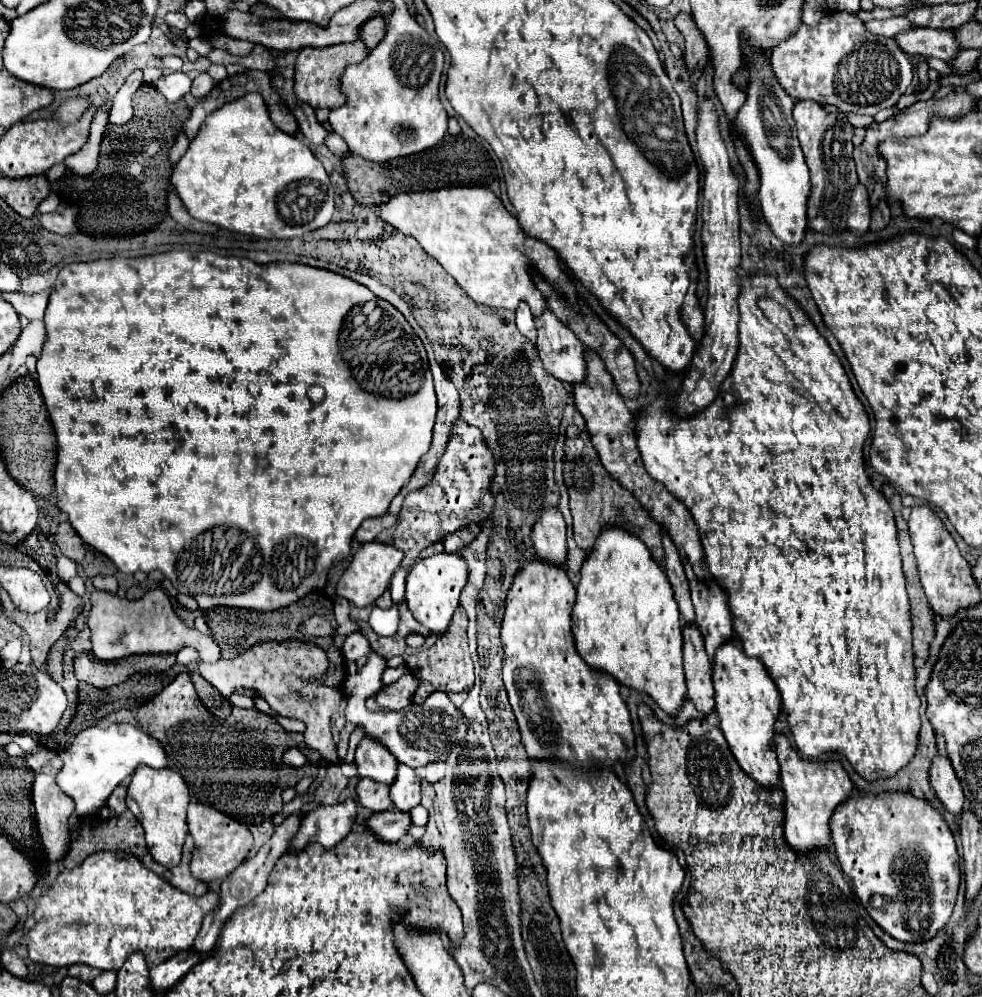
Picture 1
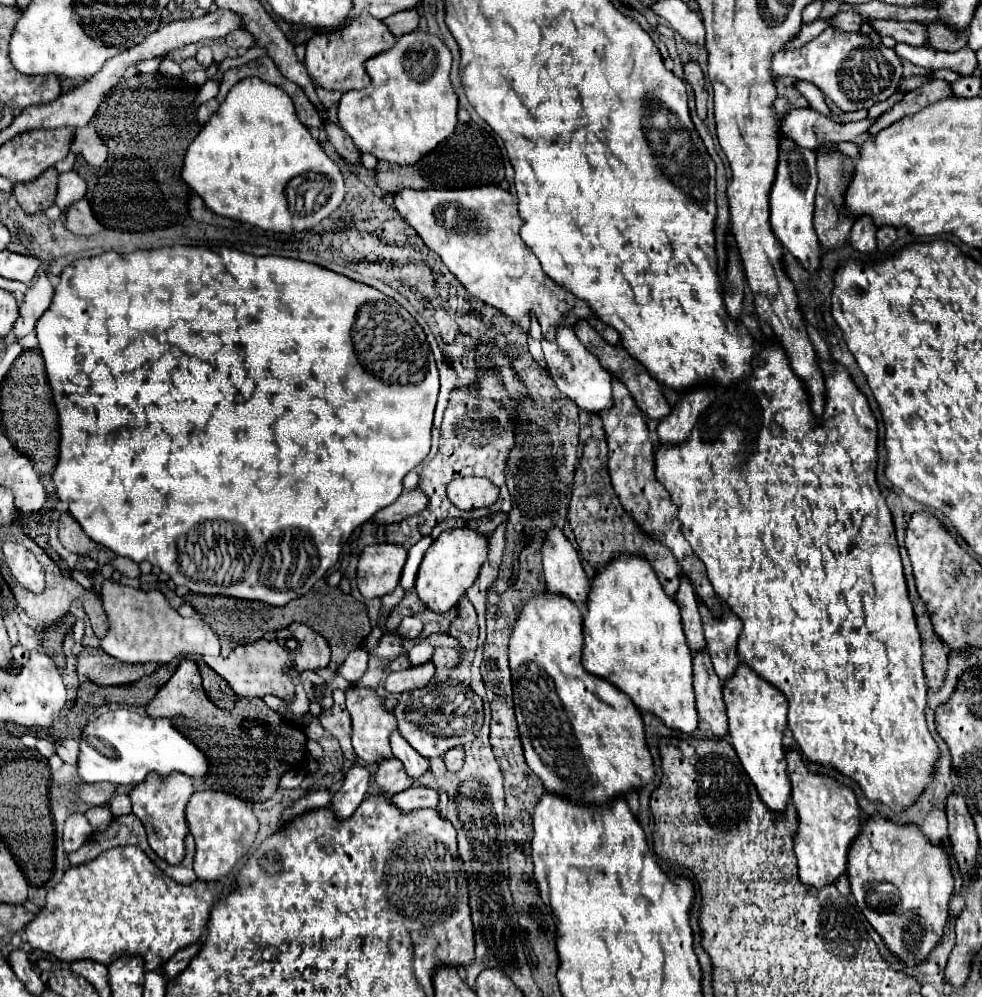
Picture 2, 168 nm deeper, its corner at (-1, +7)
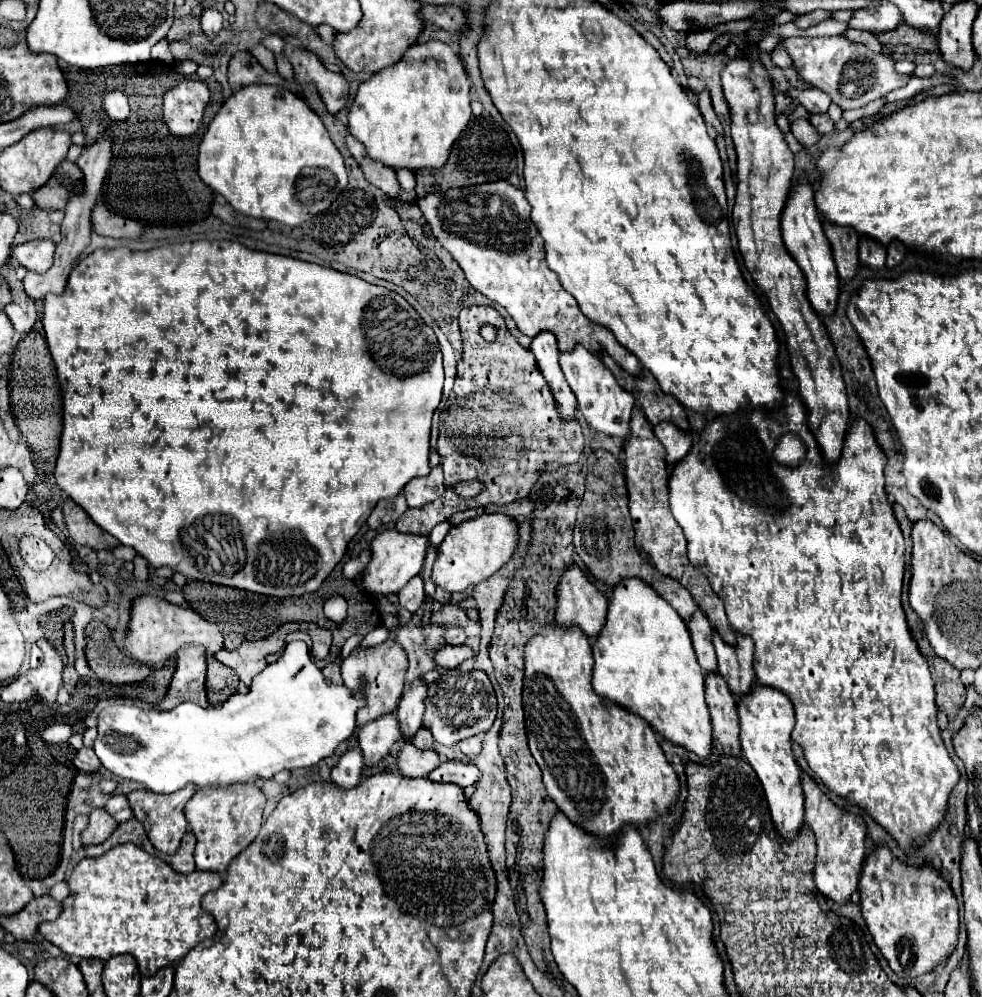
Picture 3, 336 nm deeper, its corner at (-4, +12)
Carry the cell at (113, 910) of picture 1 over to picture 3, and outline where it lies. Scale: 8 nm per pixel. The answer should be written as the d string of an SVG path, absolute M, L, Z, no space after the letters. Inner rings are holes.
M119 845L101 857L85 857L77 863L69 879L73 907L63 907L63 913L53 923L43 923L39 933L57 945L63 953L83 959L107 961L113 955L129 953L135 957L143 977L151 977L159 969L175 965L199 941L217 933L215 919L201 909L201 899L205 893L219 889L221 883L223 879L219 873L195 871L189 875L179 875L163 859L151 857L137 845Z

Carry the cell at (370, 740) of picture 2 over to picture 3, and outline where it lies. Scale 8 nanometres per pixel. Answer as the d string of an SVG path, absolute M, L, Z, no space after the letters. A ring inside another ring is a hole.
M387 639L375 647L355 647L351 651L351 655L343 661L343 667L341 667L341 675L343 675L343 683L355 691L355 687L359 687L359 681L361 677L365 677L367 681L367 691L365 691L365 707L359 711L357 715L357 725L365 725L367 721L373 721L389 711L393 711L399 703L399 697L403 693L403 677L405 677L405 671L409 667L409 659L407 659L407 653L403 651L403 647L395 641L395 639Z

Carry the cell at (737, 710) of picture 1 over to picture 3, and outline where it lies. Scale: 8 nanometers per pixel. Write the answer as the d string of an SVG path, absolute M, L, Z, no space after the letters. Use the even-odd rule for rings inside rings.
M755 685L751 695L739 699L737 709L741 719L743 759L753 767L763 785L775 829L781 833L781 837L795 839L805 823L805 797L801 789L801 767L795 763L791 751L791 731L795 725L793 705L781 691Z

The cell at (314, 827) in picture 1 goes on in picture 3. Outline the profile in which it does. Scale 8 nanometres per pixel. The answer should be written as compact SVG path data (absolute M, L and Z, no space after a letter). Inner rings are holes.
M387 713L375 721L369 721L357 731L359 731L359 747L363 749L367 767L377 765L383 757L387 757L391 747L403 737L395 713Z

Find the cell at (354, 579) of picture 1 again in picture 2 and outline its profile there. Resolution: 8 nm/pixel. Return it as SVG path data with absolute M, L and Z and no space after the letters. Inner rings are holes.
M370 544L362 550L358 560L358 590L364 598L380 598L390 594L406 562L406 550L396 544Z

